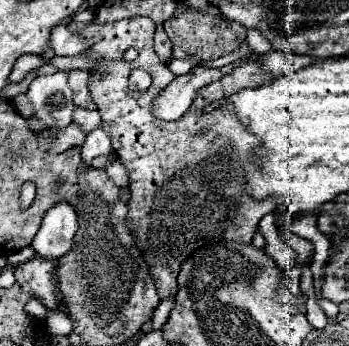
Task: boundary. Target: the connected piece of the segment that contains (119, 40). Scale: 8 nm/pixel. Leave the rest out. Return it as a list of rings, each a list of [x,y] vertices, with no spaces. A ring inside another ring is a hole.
[[[134,16],[134,18],[128,18],[128,20],[110,22],[110,24],[94,24],[94,22],[92,22],[92,24],[82,24],[82,22],[70,22],[68,26],[70,26],[70,30],[74,30],[74,34],[82,34],[82,36],[86,36],[86,40],[88,40],[88,48],[86,48],[84,54],[86,54],[88,58],[92,58],[94,66],[96,66],[98,70],[100,70],[102,66],[108,70],[108,74],[92,74],[92,72],[96,72],[96,68],[92,68],[92,70],[90,70],[88,88],[90,88],[90,96],[92,96],[92,100],[96,102],[98,112],[100,112],[100,116],[102,116],[102,130],[110,136],[110,140],[112,140],[112,148],[114,148],[114,154],[118,156],[118,160],[120,160],[120,162],[124,164],[124,168],[128,170],[128,188],[130,188],[130,194],[132,194],[132,196],[130,196],[130,200],[128,200],[128,222],[126,222],[126,228],[130,230],[130,234],[134,234],[134,242],[136,242],[138,250],[142,252],[146,264],[150,266],[150,276],[154,278],[154,284],[158,286],[158,296],[160,296],[160,300],[174,300],[174,296],[176,296],[176,292],[178,292],[176,278],[178,278],[180,266],[182,266],[182,262],[184,262],[194,250],[198,250],[198,248],[204,246],[206,242],[218,242],[218,240],[232,240],[232,242],[240,242],[240,244],[250,244],[254,232],[258,230],[258,222],[262,220],[262,216],[266,216],[266,214],[270,214],[270,212],[276,210],[276,202],[274,202],[274,198],[266,198],[266,200],[258,202],[258,200],[246,196],[246,192],[244,192],[244,188],[242,188],[242,186],[246,184],[242,164],[244,164],[244,160],[248,160],[250,152],[254,152],[252,148],[258,144],[258,138],[252,136],[250,132],[246,132],[244,126],[242,126],[242,122],[240,122],[230,110],[226,110],[226,108],[216,110],[216,112],[212,112],[212,114],[202,114],[202,108],[208,106],[210,102],[218,102],[218,100],[222,100],[222,98],[226,98],[226,96],[232,96],[234,92],[240,92],[242,88],[256,88],[256,86],[262,86],[262,84],[266,84],[266,82],[272,82],[274,78],[268,76],[268,74],[264,74],[256,62],[246,62],[246,64],[234,68],[234,70],[232,70],[230,74],[226,74],[224,78],[220,78],[217,82],[211,83],[208,87],[205,86],[204,88],[199,89],[196,97],[192,100],[190,110],[188,110],[180,120],[176,120],[176,122],[164,122],[164,120],[158,120],[158,118],[152,116],[152,100],[160,94],[160,90],[164,90],[164,88],[174,80],[174,74],[170,72],[170,68],[168,68],[164,62],[160,62],[160,58],[156,56],[156,52],[154,52],[154,48],[152,48],[152,34],[154,34],[154,30],[156,30],[156,26],[152,24],[152,20],[146,18],[146,16]],[[128,48],[138,50],[138,56],[136,56],[136,60],[132,60],[132,62],[126,62],[126,60],[122,58],[124,52],[126,52]],[[134,68],[142,68],[142,70],[146,70],[146,72],[152,76],[152,86],[150,86],[148,90],[144,90],[144,92],[134,92],[134,90],[128,88],[128,76],[130,76],[130,72],[132,72]]]

